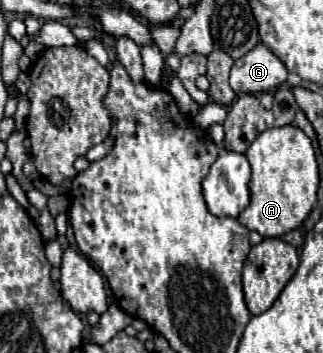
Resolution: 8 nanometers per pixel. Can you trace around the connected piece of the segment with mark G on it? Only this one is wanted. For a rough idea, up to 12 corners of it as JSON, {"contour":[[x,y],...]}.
{"contour":[[262,43],[234,61],[230,87],[240,95],[276,91],[286,65]]}

